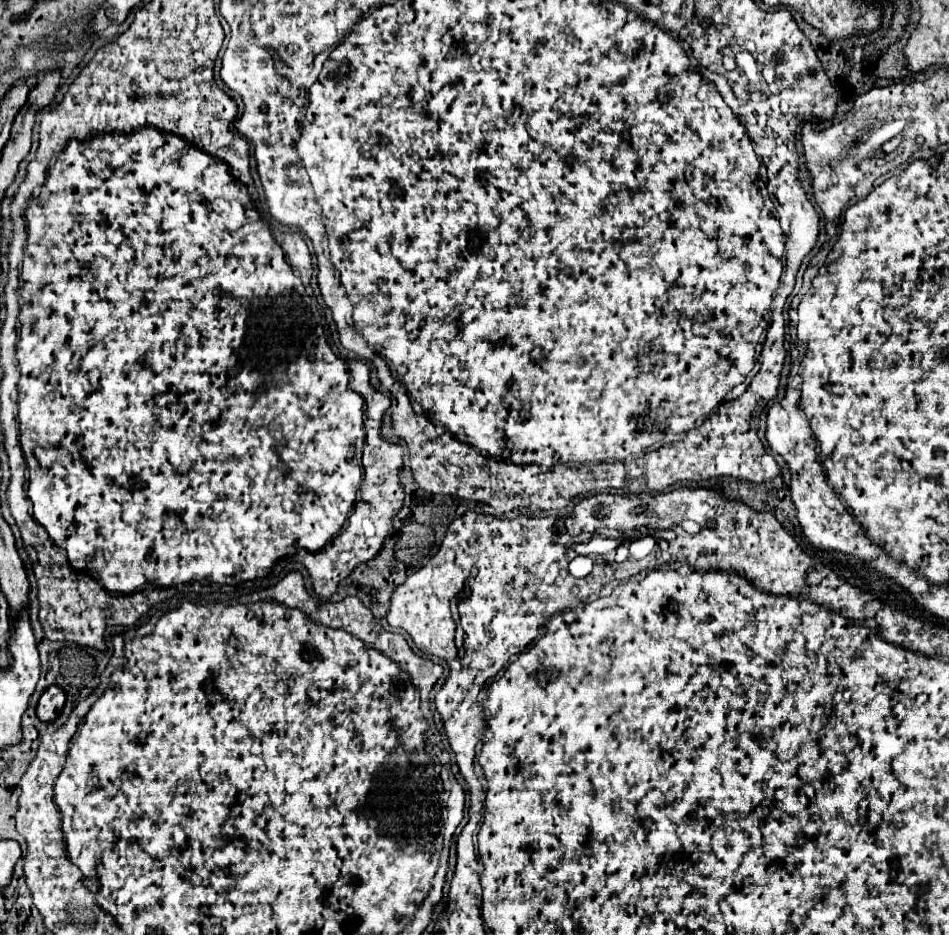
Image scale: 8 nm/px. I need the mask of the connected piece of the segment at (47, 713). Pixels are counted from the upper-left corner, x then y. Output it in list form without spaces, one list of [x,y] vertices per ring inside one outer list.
[[[51,686],[39,698],[37,716],[43,722],[53,722],[61,714],[63,706],[65,706],[65,692],[61,688],[57,688],[57,686]]]

